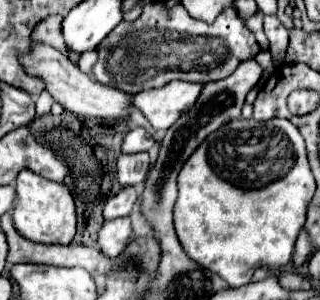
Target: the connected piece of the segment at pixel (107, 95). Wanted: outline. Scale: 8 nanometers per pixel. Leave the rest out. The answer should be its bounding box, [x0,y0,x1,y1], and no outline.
[19,45,133,119]

